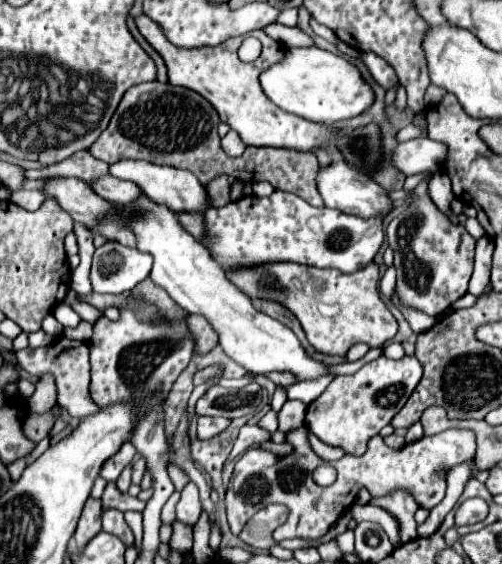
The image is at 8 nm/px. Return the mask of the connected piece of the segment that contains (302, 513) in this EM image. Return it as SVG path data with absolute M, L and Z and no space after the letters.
M304 429L290 431L288 441L294 445L294 453L290 457L278 459L266 449L252 447L236 461L226 493L226 513L234 535L240 535L248 519L258 509L266 507L268 503L284 503L290 509L290 517L288 523L274 531L274 539L320 539L330 531L342 511L346 511L354 503L360 487L370 489L372 497L404 489L414 495L420 507L432 509L444 499L446 491L446 475L438 475L438 471L450 471L452 465L474 457L476 451L476 433L470 429L446 429L442 433L422 437L420 441L410 443L402 449L390 449L382 441L382 437L376 435L370 439L368 451L364 455L344 455L344 459L336 461L338 479L334 481L334 485L320 487L314 483L312 471L324 461L310 449Z

